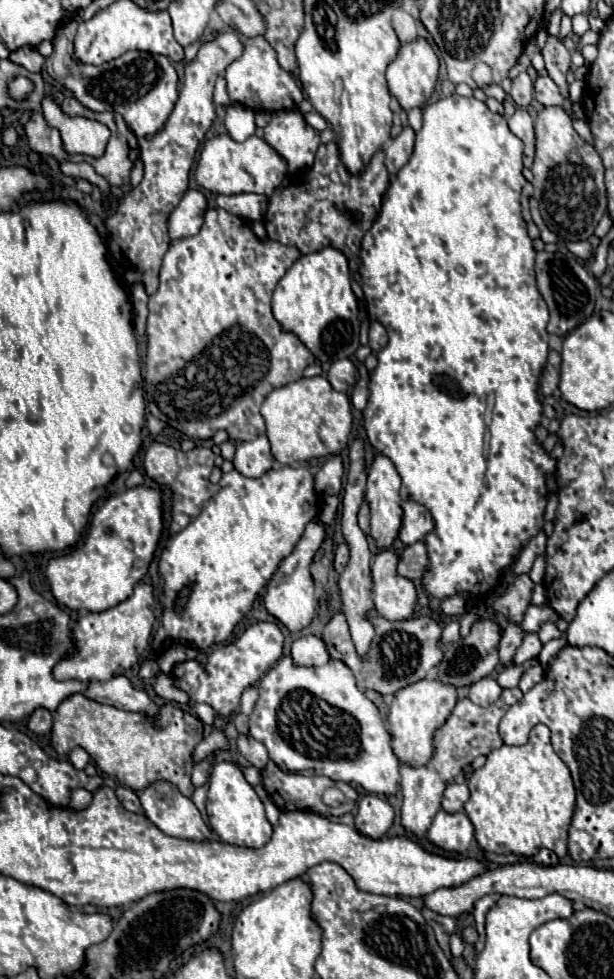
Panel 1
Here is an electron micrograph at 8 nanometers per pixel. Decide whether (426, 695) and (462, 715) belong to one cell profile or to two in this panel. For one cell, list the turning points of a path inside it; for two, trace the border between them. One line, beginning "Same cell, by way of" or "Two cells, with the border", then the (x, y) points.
Two cells, with the border (401, 764), (420, 768), (432, 759), (435, 751), (434, 735), (440, 727), (444, 726), (459, 698)

